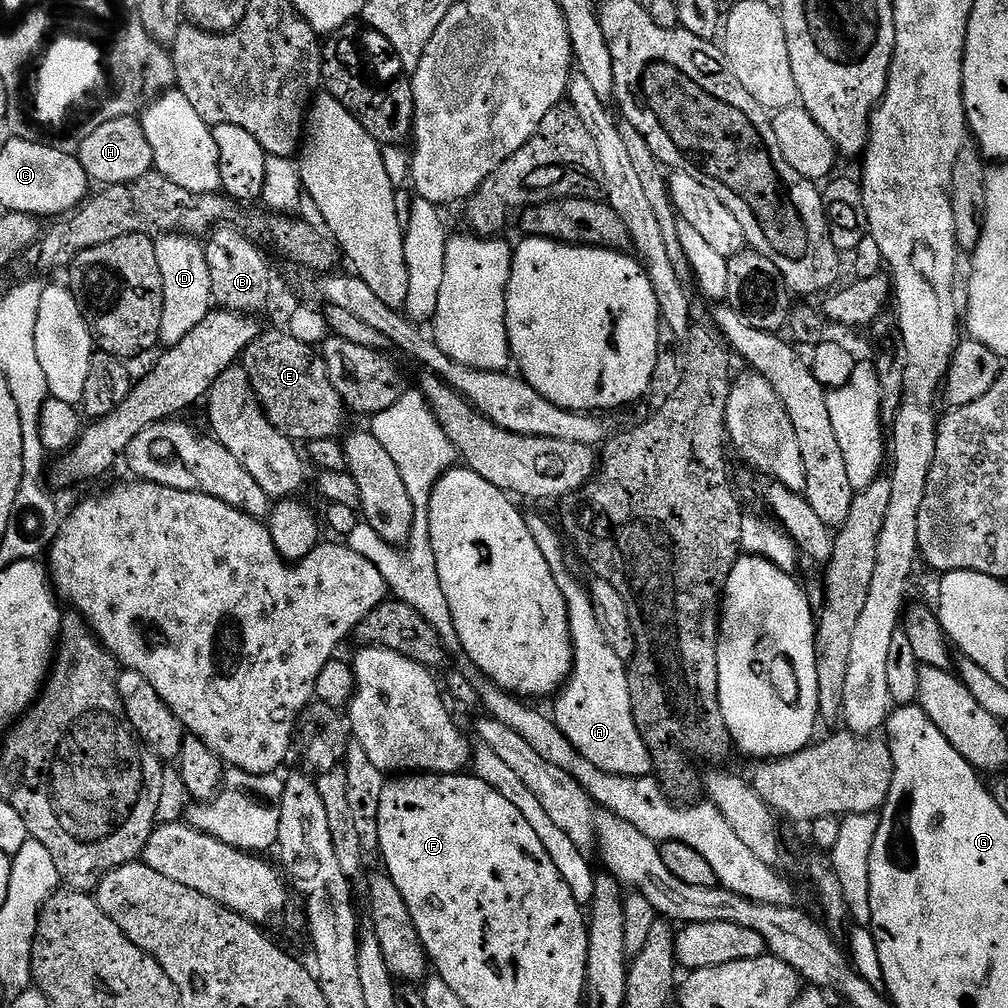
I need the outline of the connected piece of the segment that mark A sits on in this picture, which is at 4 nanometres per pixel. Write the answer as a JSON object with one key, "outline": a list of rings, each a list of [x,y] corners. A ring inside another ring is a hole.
{"outline":[[[527,511],[524,521],[530,529],[530,534],[534,536],[534,542],[543,552],[543,557],[549,563],[551,573],[554,574],[554,580],[558,588],[566,598],[567,612],[570,618],[571,642],[572,642],[572,672],[565,684],[561,687],[559,694],[555,697],[554,712],[552,719],[559,730],[566,736],[567,740],[578,750],[578,752],[592,762],[596,768],[604,773],[616,774],[626,777],[644,777],[653,773],[655,764],[641,732],[634,722],[633,702],[630,700],[630,686],[628,678],[627,661],[618,657],[610,647],[610,642],[603,634],[602,628],[598,623],[597,614],[594,613],[593,602],[589,589],[580,584],[573,572],[568,568],[562,542],[557,532],[551,524],[546,522],[538,513]]]}

